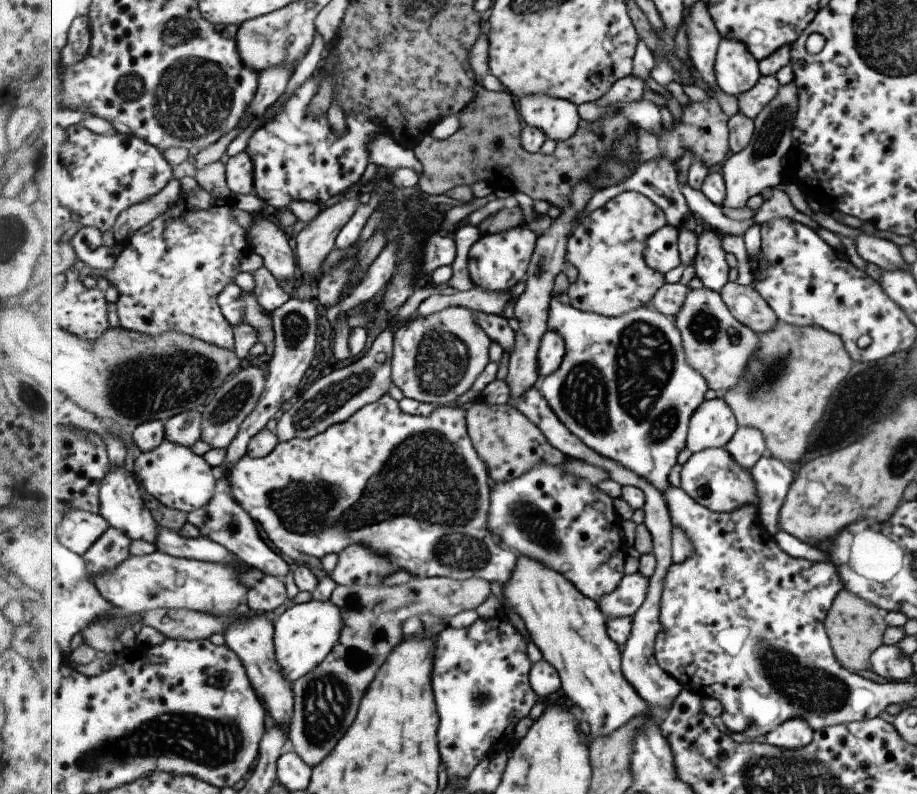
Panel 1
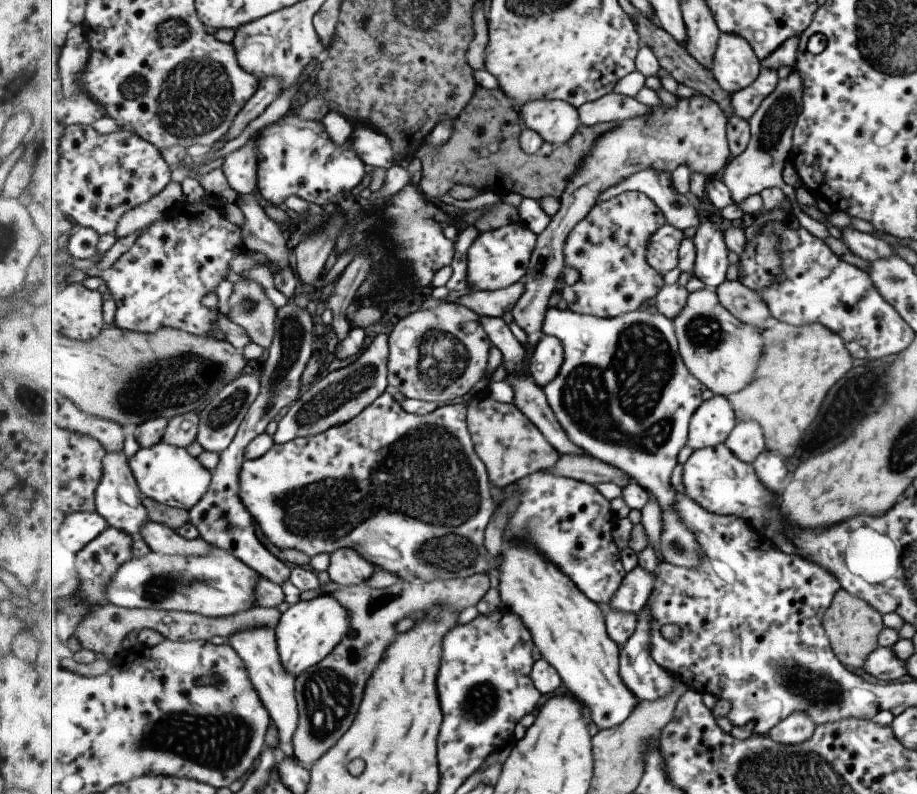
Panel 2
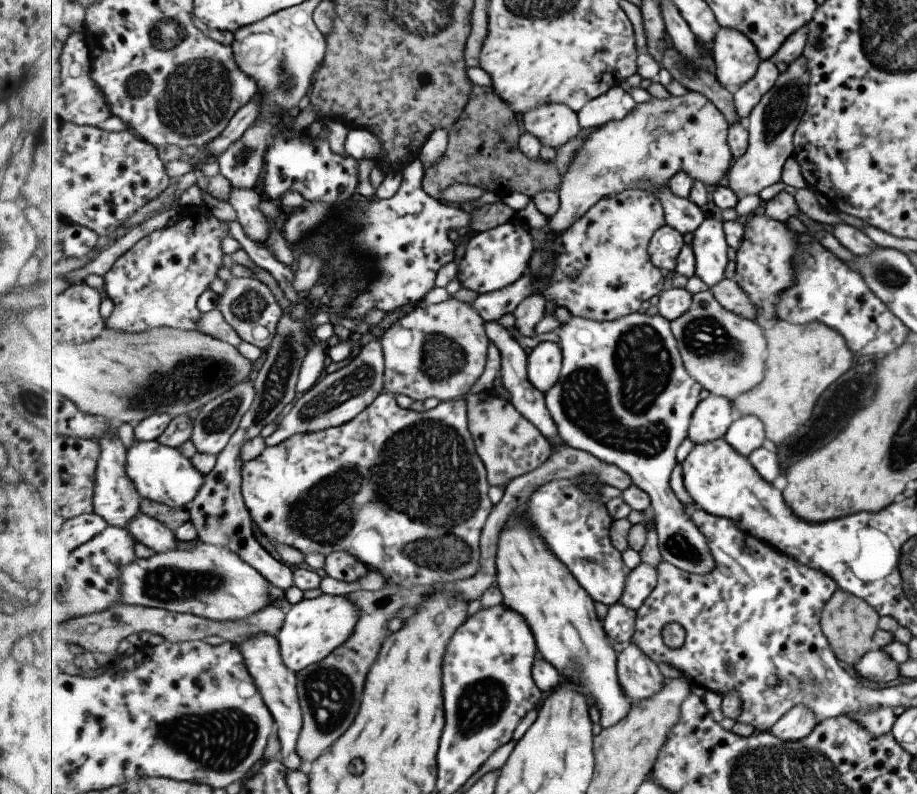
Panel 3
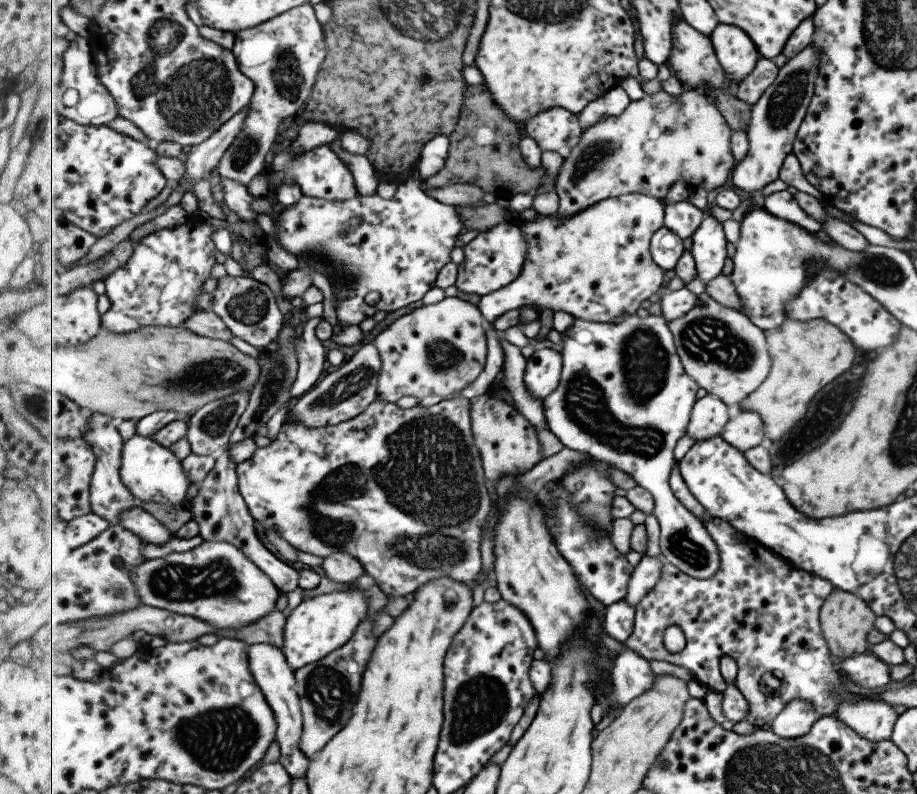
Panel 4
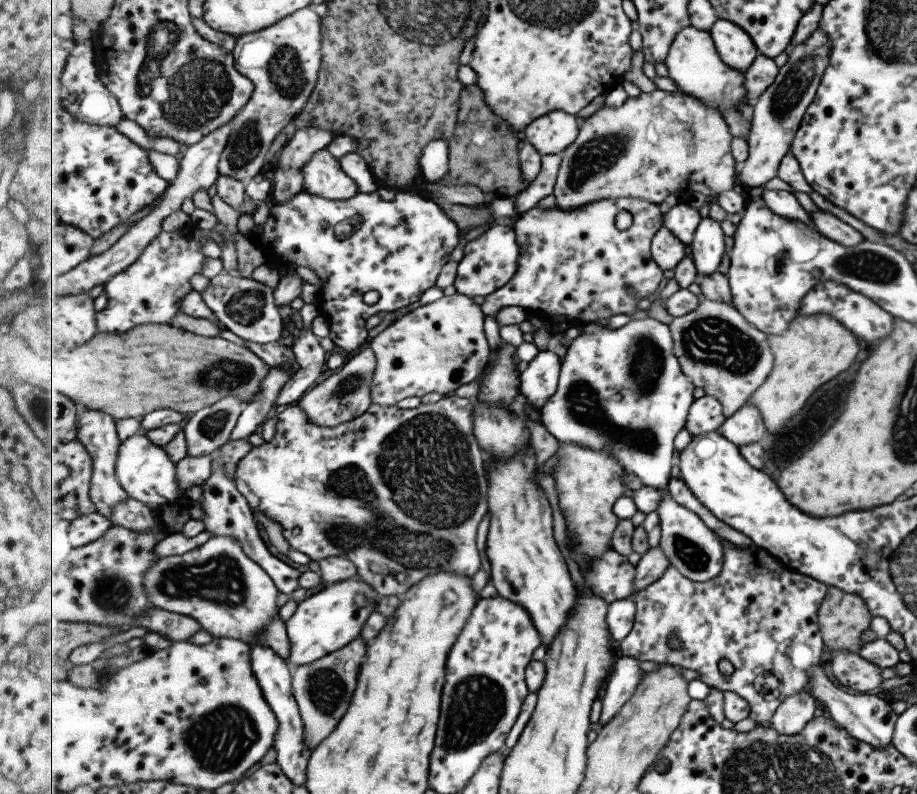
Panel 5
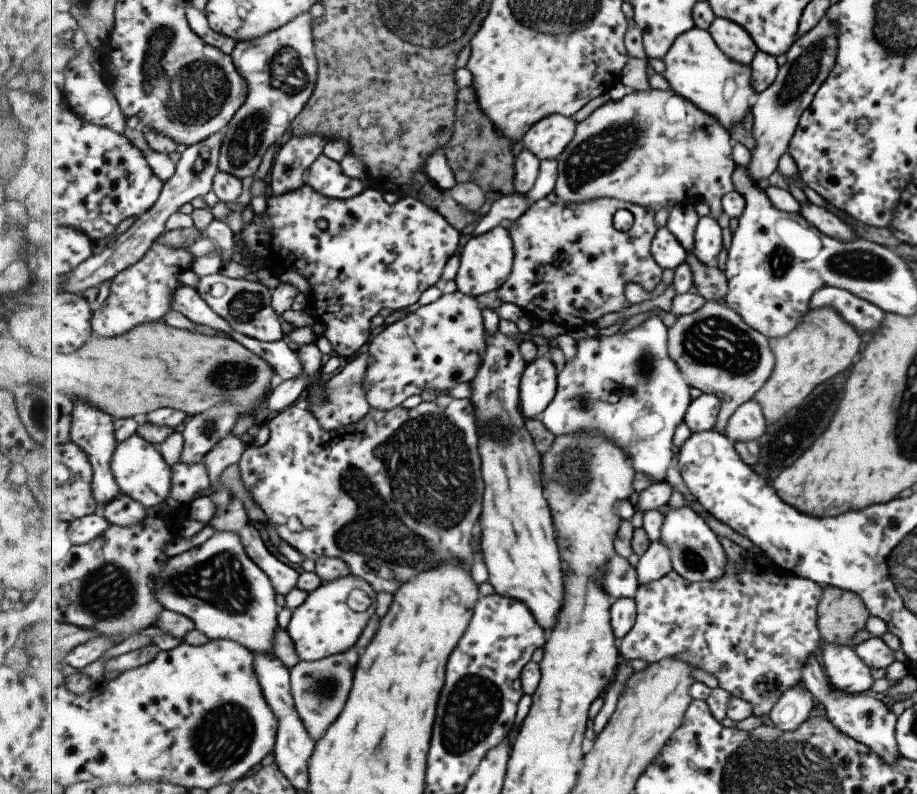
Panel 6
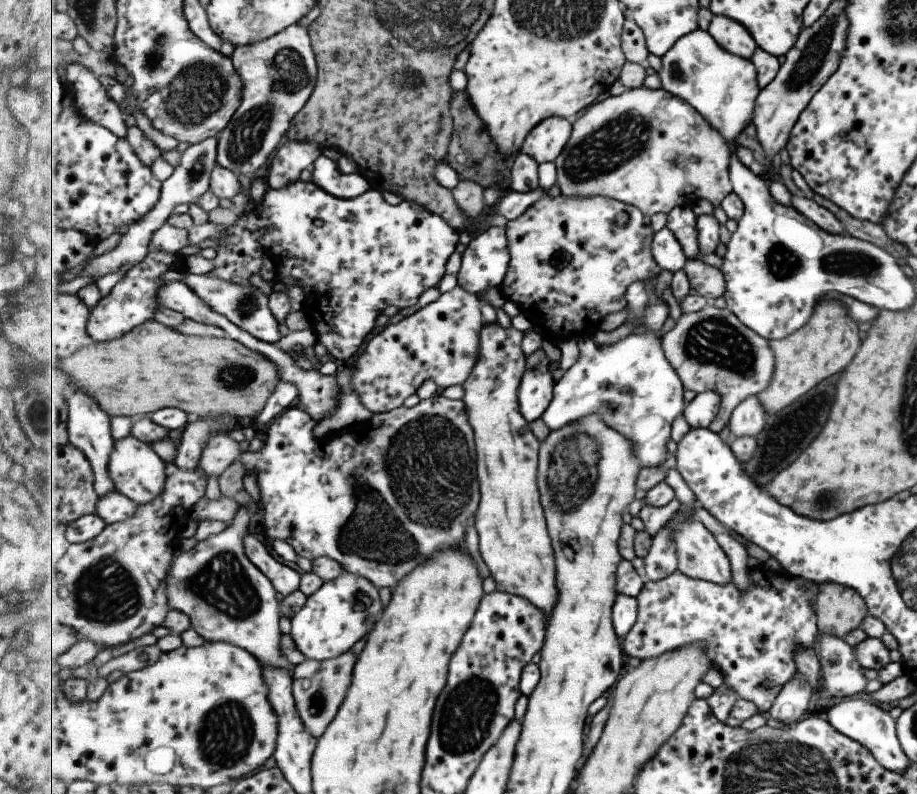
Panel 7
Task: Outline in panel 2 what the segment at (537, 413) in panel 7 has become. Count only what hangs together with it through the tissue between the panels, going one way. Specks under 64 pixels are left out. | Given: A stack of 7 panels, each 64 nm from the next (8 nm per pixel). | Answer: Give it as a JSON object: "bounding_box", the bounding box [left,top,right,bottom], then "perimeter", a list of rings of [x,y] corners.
{"bounding_box":[529,335,565,387],"perimeter":[[[545,335],[535,348],[533,358],[529,362],[529,370],[534,382],[541,387],[547,386],[557,378],[565,362],[563,342],[552,335]]]}

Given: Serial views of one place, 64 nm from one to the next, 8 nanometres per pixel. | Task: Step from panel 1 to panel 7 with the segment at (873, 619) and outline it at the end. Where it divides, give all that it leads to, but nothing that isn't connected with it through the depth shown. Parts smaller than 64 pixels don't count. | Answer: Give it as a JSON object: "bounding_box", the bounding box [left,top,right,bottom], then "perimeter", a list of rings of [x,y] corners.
{"bounding_box":[814,584,868,638],"perimeter":[[[821,584],[814,609],[819,634],[835,638],[845,638],[859,629],[868,615],[860,594],[839,584]]]}

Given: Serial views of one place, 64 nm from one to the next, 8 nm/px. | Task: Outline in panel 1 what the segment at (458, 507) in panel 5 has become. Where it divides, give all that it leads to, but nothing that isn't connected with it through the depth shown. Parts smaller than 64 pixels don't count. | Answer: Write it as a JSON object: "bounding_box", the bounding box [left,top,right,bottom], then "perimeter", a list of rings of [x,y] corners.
{"bounding_box":[217,394,519,589],"perimeter":[[[385,394],[377,402],[363,406],[349,420],[331,426],[319,436],[311,439],[295,438],[289,442],[280,442],[277,448],[268,456],[259,458],[247,454],[237,464],[225,462],[217,469],[217,473],[219,475],[221,473],[231,480],[233,498],[243,506],[245,512],[255,522],[262,526],[273,545],[285,556],[295,561],[298,560],[298,564],[302,562],[300,559],[301,554],[321,559],[329,556],[329,554],[340,554],[353,544],[367,544],[375,554],[389,558],[393,564],[401,566],[403,571],[415,574],[417,579],[446,577],[452,580],[465,581],[471,578],[483,578],[489,584],[497,582],[504,589],[505,584],[509,584],[509,580],[517,572],[519,555],[513,550],[501,548],[497,544],[496,537],[487,526],[489,506],[492,504],[492,482],[489,480],[488,466],[479,457],[476,446],[473,445],[468,432],[467,406],[454,404],[446,407],[435,407],[435,410],[427,418],[425,416],[410,416],[399,408],[397,400],[393,400],[389,394]]]}

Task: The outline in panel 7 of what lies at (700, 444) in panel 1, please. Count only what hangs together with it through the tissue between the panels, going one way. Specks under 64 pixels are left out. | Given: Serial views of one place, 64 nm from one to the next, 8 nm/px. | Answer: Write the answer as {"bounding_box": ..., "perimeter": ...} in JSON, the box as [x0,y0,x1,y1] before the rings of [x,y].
{"bounding_box":[684,392,722,428],"perimeter":[[[717,392],[697,393],[684,412],[685,421],[690,428],[705,428],[715,422],[720,415],[722,398]]]}

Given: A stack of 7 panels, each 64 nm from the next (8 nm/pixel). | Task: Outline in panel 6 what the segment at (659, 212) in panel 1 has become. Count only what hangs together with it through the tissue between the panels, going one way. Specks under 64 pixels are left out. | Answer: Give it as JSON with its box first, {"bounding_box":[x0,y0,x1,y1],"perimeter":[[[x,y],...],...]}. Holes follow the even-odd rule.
{"bounding_box":[497,197,664,329],"perimeter":[[[609,197],[583,204],[563,204],[561,200],[551,202],[549,198],[539,200],[508,228],[516,241],[516,263],[507,283],[497,290],[499,300],[523,308],[535,323],[550,321],[568,329],[577,324],[590,328],[596,322],[596,315],[625,310],[631,306],[625,286],[641,284],[651,292],[663,276],[664,269],[652,254],[652,243],[660,229],[655,224],[656,212],[644,205]],[[619,209],[626,209],[634,216],[634,225],[627,232],[619,232],[613,226],[613,216]]]}

